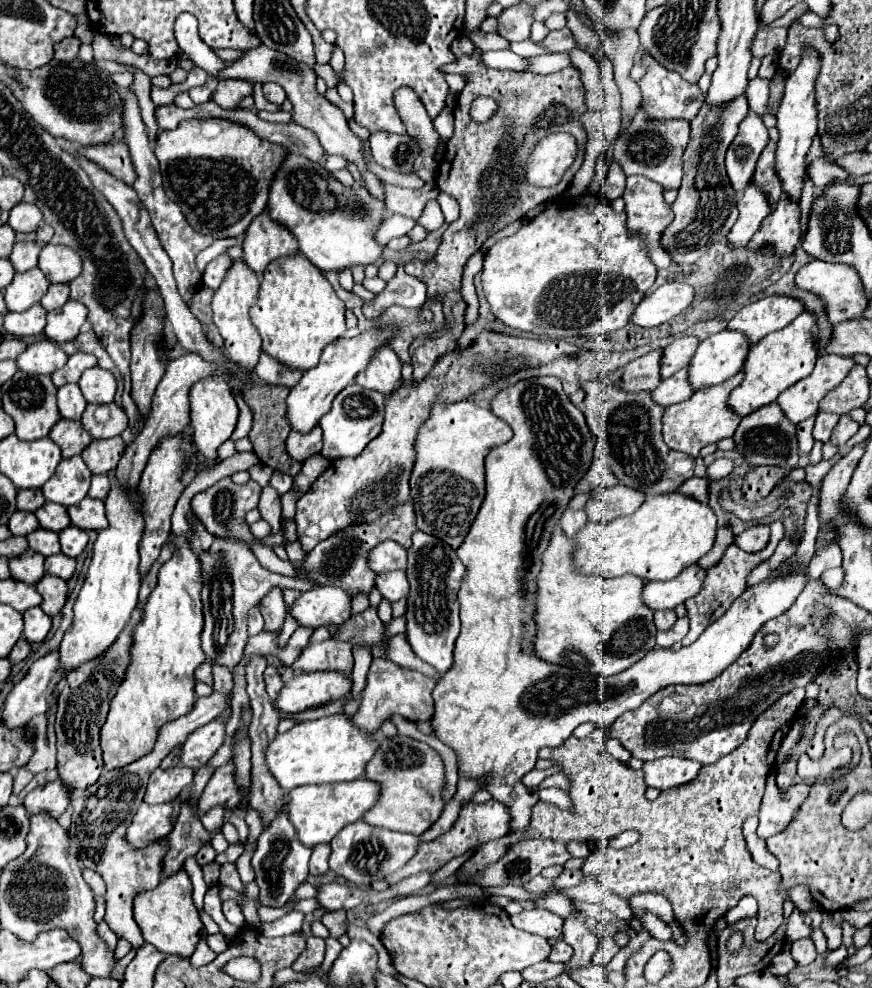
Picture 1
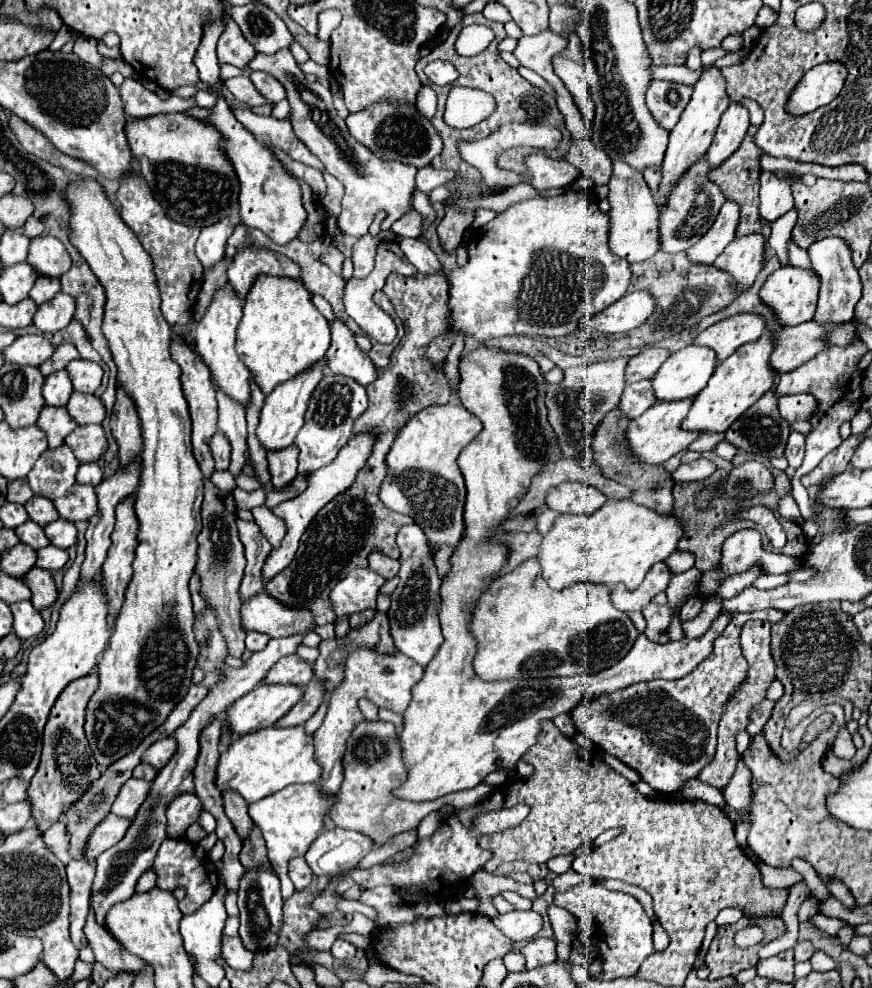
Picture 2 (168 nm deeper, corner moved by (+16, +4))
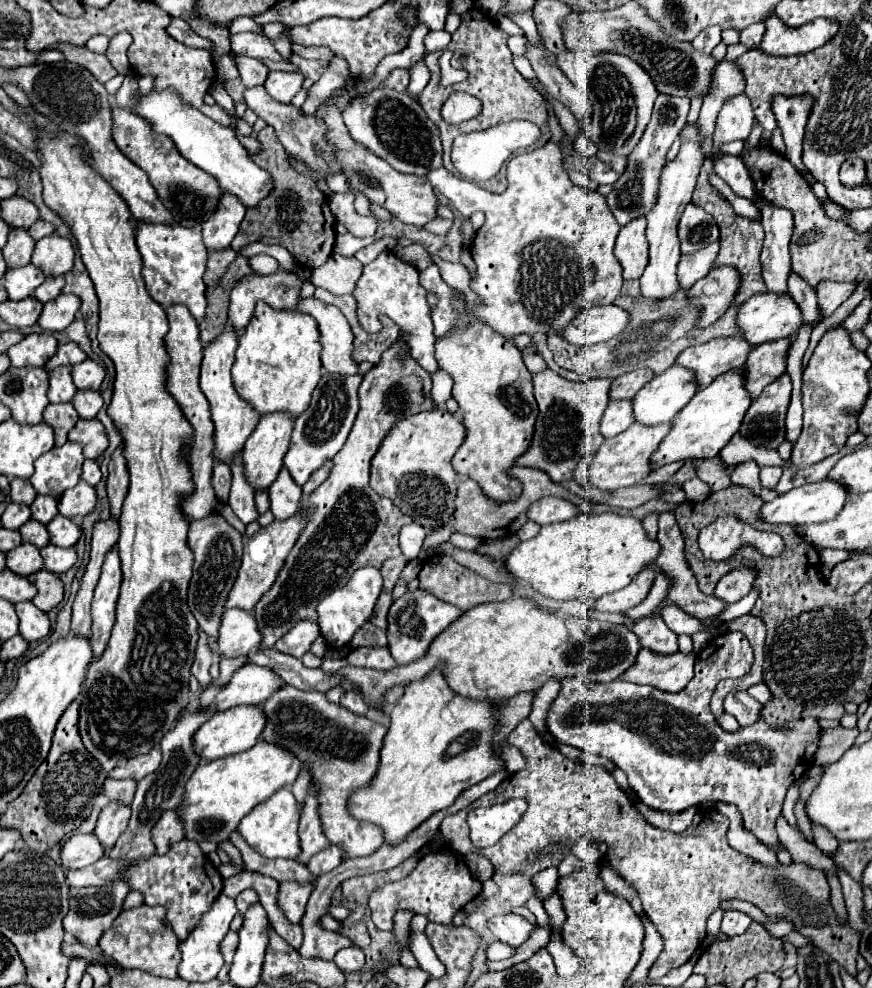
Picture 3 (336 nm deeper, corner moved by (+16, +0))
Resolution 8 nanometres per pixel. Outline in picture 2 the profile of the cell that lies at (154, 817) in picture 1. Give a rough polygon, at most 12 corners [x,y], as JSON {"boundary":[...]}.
{"boundary":[[108,814],[92,832],[86,856],[96,858],[128,830],[132,820]]}

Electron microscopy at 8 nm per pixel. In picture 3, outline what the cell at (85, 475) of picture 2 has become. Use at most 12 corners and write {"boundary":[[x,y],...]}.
{"boundary":[[96,460],[84,462],[82,478],[96,486],[100,482],[100,466]]}

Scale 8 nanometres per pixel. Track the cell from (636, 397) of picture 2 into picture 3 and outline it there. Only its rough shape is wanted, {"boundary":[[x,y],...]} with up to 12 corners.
{"boundary":[[610,402],[600,434],[614,438],[632,424],[632,402]]}

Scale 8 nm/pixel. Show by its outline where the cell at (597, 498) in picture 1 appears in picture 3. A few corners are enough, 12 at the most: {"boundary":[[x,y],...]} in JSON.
{"boundary":[[542,498],[528,520],[546,526],[572,520],[578,508],[562,498]]}

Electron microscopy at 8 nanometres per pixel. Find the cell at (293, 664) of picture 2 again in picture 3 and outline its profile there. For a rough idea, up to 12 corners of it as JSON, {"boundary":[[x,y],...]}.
{"boundary":[[248,662],[216,694],[214,710],[264,704],[282,680]]}

